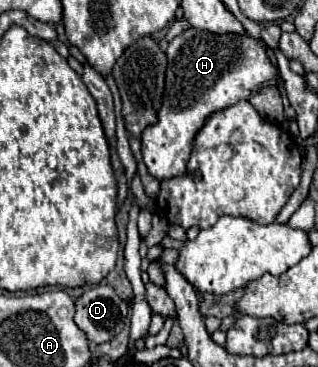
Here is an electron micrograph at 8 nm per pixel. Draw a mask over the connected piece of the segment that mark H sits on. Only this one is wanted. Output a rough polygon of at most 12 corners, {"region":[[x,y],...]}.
{"region":[[188,28],[170,42],[158,180],[184,174],[210,114],[284,86],[264,42]]}

